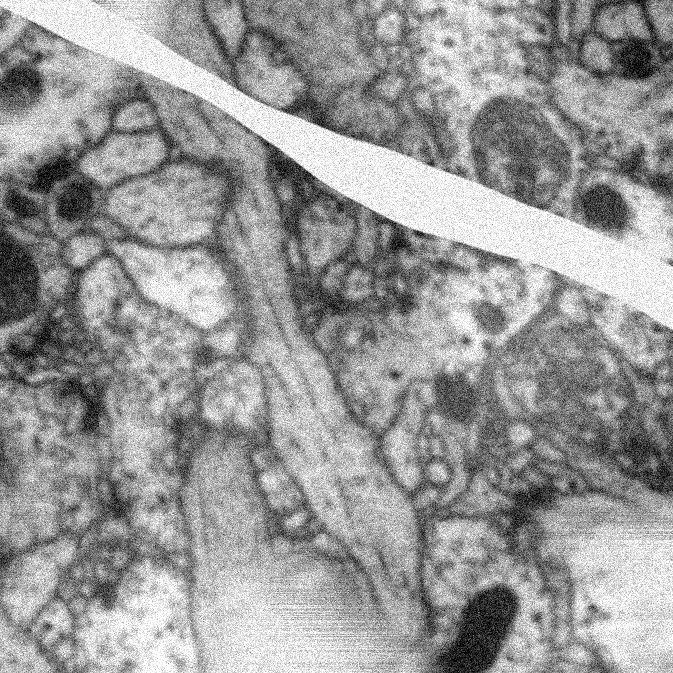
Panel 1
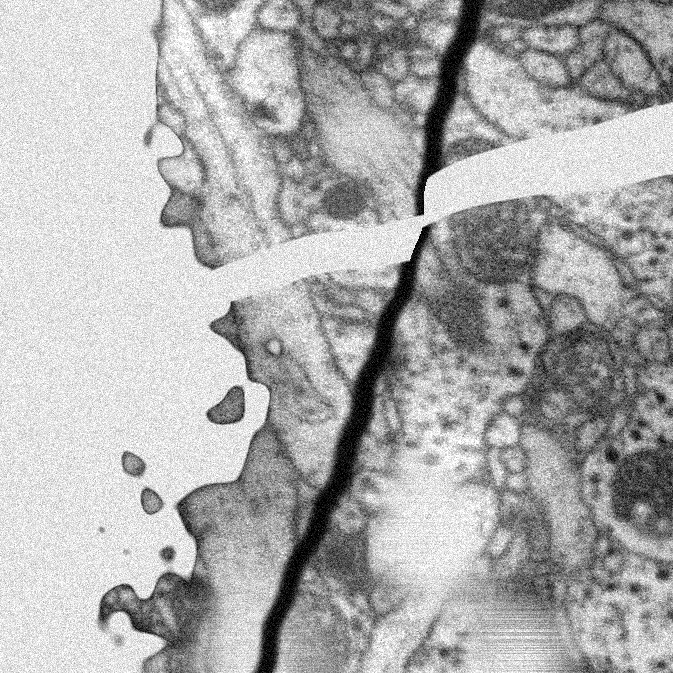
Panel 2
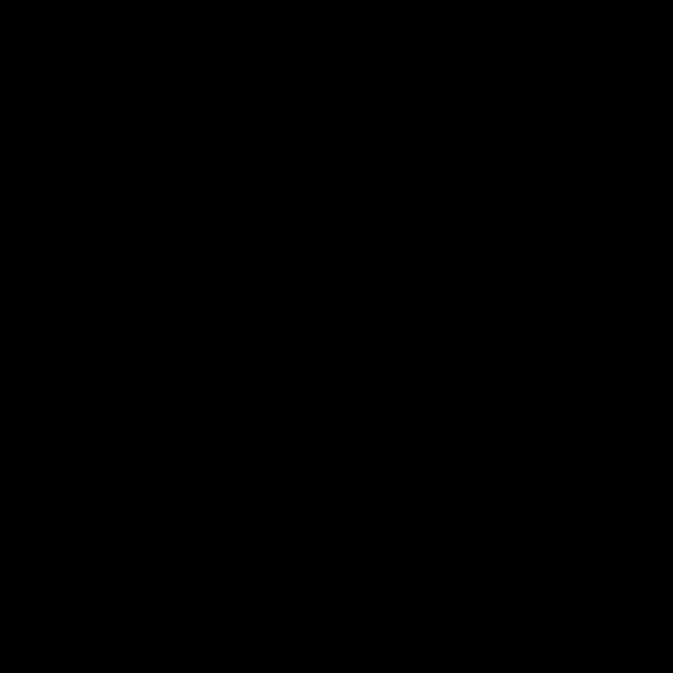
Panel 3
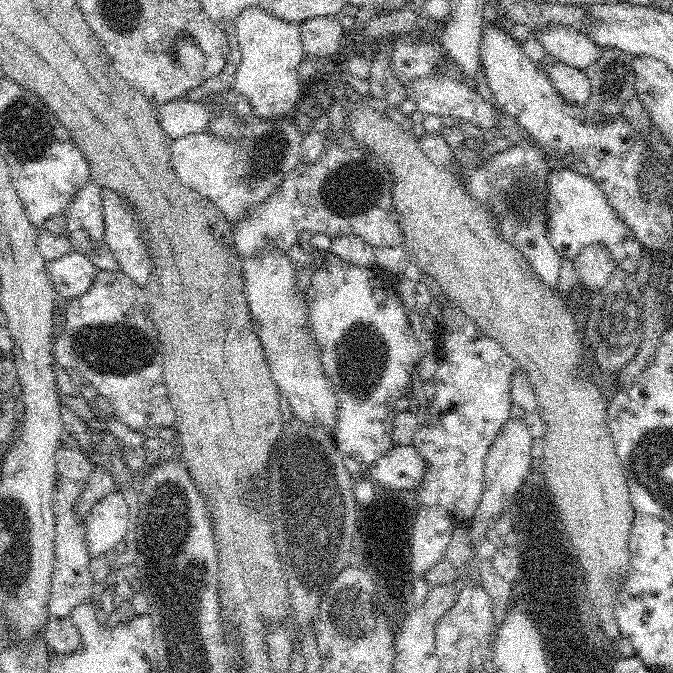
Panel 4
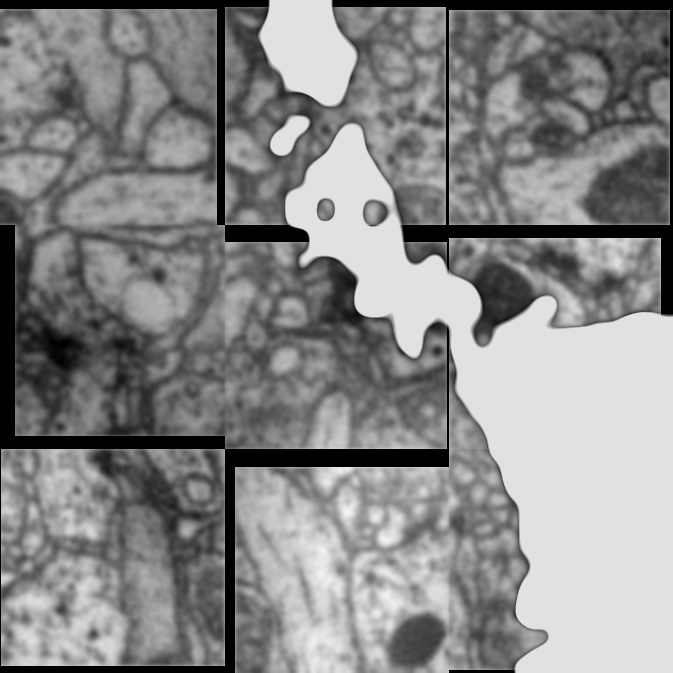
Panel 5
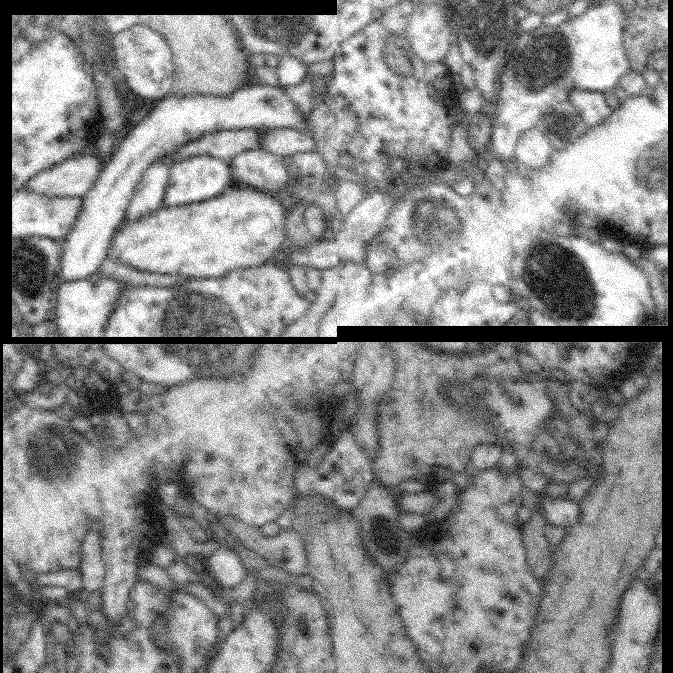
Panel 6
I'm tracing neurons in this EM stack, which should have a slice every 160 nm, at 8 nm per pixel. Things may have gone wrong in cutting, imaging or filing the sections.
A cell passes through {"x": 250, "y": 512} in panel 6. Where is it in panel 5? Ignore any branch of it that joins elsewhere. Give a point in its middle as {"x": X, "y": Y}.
{"x": 185, "y": 411}

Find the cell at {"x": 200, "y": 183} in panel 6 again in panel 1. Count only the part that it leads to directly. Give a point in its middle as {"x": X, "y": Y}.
{"x": 260, "y": 67}

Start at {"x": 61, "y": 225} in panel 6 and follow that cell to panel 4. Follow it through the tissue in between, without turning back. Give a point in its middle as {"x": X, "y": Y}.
{"x": 235, "y": 173}

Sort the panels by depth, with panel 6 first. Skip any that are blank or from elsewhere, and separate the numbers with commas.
6, 5, 1, 2, 4

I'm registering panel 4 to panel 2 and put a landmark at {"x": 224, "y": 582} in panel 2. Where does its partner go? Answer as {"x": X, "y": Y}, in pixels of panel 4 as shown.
{"x": 224, "y": 552}

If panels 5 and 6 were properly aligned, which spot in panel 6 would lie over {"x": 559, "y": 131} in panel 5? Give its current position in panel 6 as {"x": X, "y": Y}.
{"x": 567, "y": 112}

